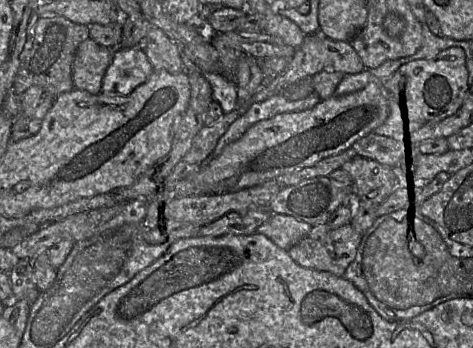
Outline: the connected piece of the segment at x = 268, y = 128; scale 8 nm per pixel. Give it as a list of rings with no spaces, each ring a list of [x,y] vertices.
[[[368,84],[357,92],[342,96],[334,94],[320,101],[312,109],[282,113],[254,124],[241,138],[227,145],[218,156],[209,158],[205,163],[195,168],[189,174],[189,178],[209,195],[235,193],[260,186],[281,175],[311,167],[325,158],[345,152],[358,139],[370,134],[375,128],[382,125],[389,112],[390,107],[383,86]]]

